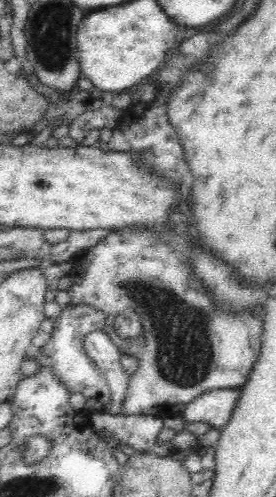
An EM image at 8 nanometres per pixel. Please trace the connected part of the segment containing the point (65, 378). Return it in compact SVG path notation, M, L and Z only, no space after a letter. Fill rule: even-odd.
M73 303L65 306L54 319L49 339L42 345L41 356L38 357L39 368L50 368L53 378L65 386L67 394L81 394L86 400L87 413L108 412L111 392L107 386L104 372L93 362L84 348L84 337L93 331L101 331L107 325L107 313L91 305Z

